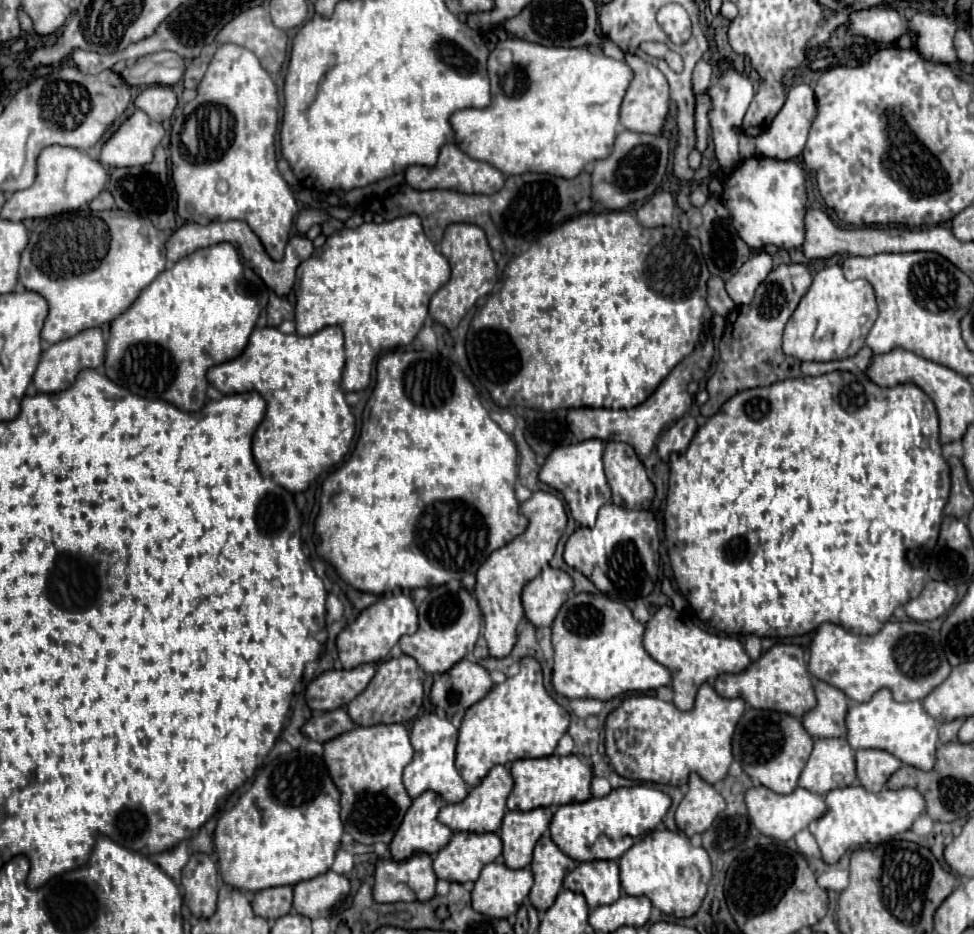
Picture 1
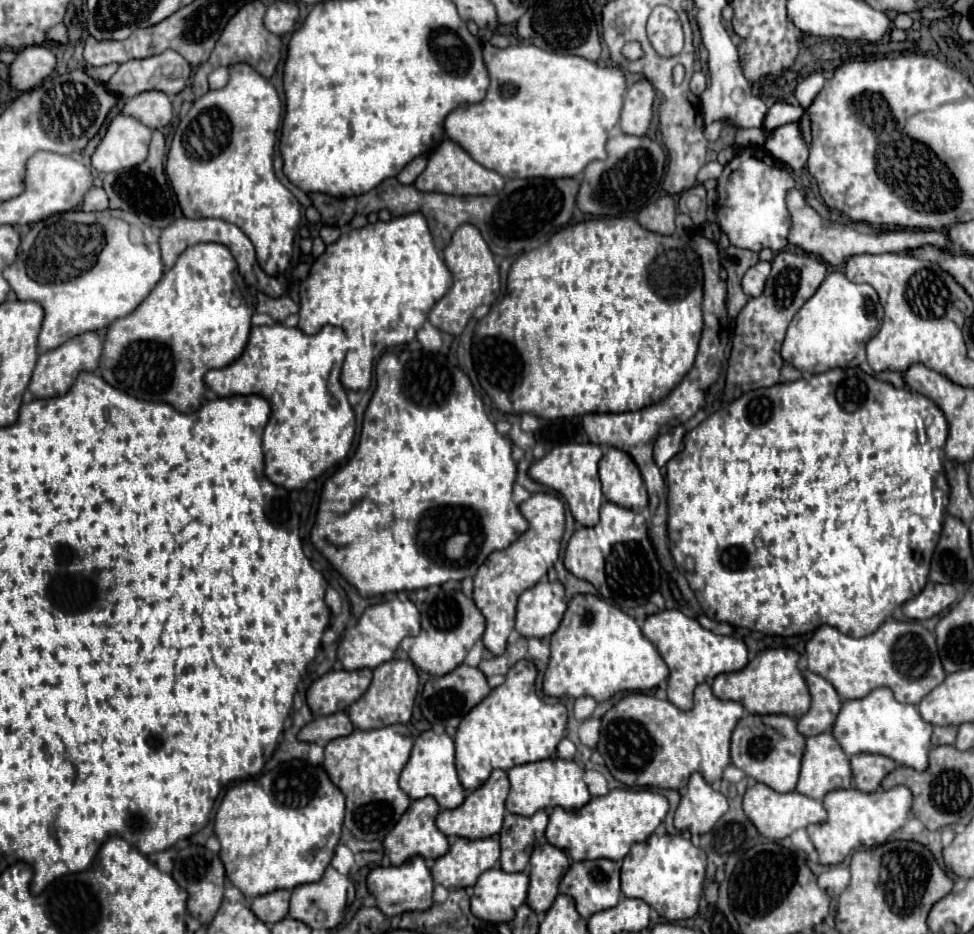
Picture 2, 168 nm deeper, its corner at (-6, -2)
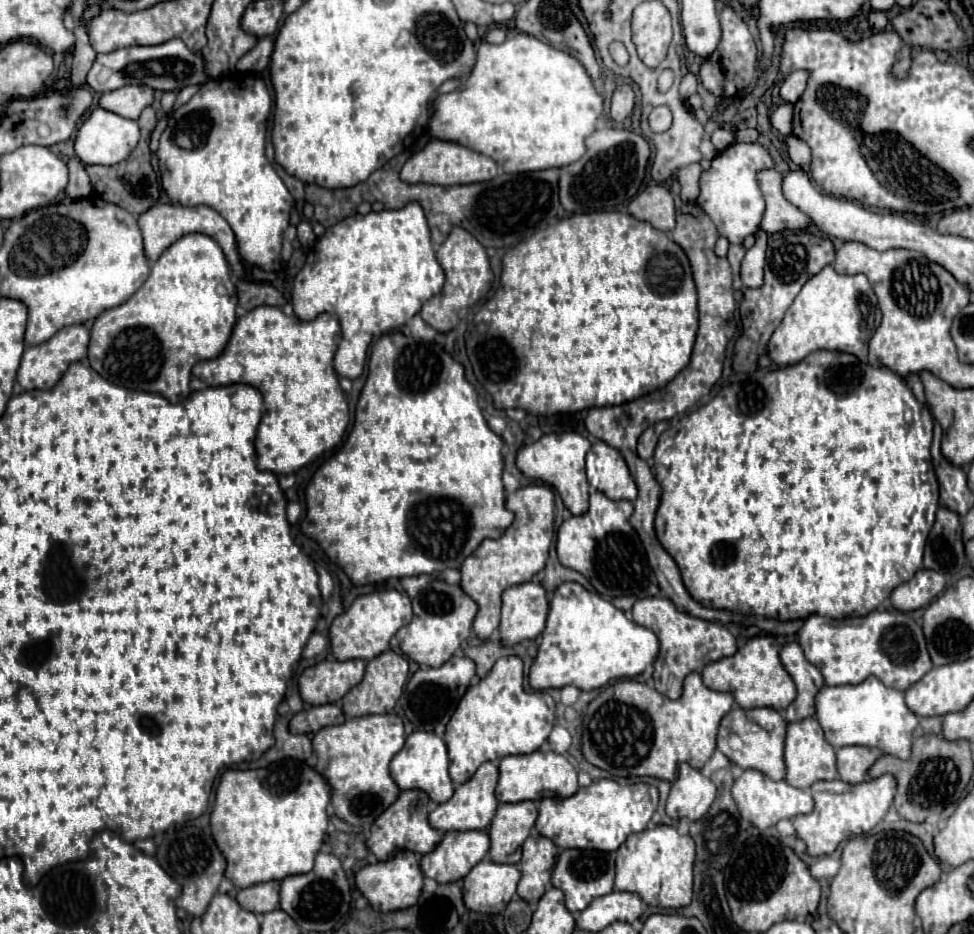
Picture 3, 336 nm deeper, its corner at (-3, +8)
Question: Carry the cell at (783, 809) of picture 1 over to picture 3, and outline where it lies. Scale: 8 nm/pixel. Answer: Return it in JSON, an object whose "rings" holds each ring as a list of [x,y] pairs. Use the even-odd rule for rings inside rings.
{"rings":[[[755,769],[743,771],[743,775],[733,783],[731,793],[733,793],[733,799],[739,807],[741,817],[751,821],[757,829],[767,829],[767,827],[777,825],[777,821],[781,821],[781,819],[793,819],[797,815],[811,813],[813,805],[815,805],[809,791],[797,789],[797,787],[789,785],[787,781],[773,781]]]}

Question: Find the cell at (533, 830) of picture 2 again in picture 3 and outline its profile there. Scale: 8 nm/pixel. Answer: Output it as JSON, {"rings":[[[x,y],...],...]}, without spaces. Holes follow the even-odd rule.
{"rings":[[[501,803],[491,821],[491,859],[495,863],[519,863],[521,847],[537,821],[537,803]]]}

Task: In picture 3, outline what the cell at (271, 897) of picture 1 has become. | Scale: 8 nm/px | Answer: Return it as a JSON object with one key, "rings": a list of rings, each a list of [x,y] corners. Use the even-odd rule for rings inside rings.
{"rings":[[[267,881],[261,885],[241,889],[237,901],[243,909],[249,909],[255,915],[269,913],[279,907],[279,881]]]}

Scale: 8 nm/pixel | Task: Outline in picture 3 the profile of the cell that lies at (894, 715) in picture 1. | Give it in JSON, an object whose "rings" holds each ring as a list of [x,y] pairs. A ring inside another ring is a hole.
{"rings":[[[867,677],[863,683],[857,685],[825,685],[817,693],[815,705],[815,717],[825,731],[825,739],[835,749],[847,745],[867,745],[877,747],[883,753],[895,755],[899,759],[909,759],[913,747],[913,731],[919,723],[919,717],[905,705],[903,691],[885,687],[877,677]]]}

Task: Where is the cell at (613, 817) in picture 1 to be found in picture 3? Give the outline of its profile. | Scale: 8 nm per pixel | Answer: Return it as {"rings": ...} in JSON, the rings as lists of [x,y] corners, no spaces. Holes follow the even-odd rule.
{"rings":[[[599,779],[589,787],[581,787],[573,797],[543,799],[539,803],[539,817],[535,827],[561,849],[617,851],[631,833],[639,833],[647,827],[651,815],[657,809],[657,799],[659,793],[653,785],[619,785],[613,779]]]}

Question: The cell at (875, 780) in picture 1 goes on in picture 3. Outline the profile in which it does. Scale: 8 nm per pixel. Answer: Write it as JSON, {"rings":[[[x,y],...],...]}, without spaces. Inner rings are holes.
{"rings":[[[841,747],[837,749],[837,769],[843,781],[863,783],[871,765],[883,755],[877,747]]]}

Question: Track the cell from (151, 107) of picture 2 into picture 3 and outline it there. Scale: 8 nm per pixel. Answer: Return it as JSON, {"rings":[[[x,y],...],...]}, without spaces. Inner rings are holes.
{"rings":[[[125,85],[121,89],[103,93],[99,105],[127,119],[139,119],[141,111],[155,101],[155,91],[147,85]]]}

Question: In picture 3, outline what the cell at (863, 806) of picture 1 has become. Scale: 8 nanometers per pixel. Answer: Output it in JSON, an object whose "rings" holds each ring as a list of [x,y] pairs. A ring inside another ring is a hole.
{"rings":[[[889,775],[867,779],[859,785],[851,785],[841,779],[813,783],[811,795],[815,799],[815,809],[809,815],[799,815],[793,819],[797,835],[807,845],[807,853],[813,857],[829,855],[847,837],[869,833],[879,821],[883,821],[883,817],[891,809],[895,791],[897,791],[897,781],[893,781],[893,777]]]}

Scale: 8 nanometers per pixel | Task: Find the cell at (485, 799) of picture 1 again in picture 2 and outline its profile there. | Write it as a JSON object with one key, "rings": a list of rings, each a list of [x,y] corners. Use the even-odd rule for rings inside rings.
{"rings":[[[496,769],[490,773],[488,781],[478,787],[476,791],[472,791],[464,803],[456,809],[446,809],[446,811],[440,811],[438,817],[436,817],[436,827],[446,835],[456,835],[456,837],[464,837],[464,839],[484,839],[484,837],[492,837],[496,835],[500,829],[502,829],[502,821],[504,821],[504,801],[508,797],[508,791],[510,791],[510,783],[508,783],[508,777],[502,769]]]}

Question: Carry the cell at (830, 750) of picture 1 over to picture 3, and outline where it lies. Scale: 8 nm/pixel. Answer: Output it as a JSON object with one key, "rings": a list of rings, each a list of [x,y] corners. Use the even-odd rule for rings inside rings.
{"rings":[[[807,717],[799,723],[787,725],[787,739],[785,739],[785,765],[787,775],[785,781],[797,789],[809,789],[815,781],[821,779],[837,779],[837,755],[835,749],[827,743],[823,729],[815,717]]]}

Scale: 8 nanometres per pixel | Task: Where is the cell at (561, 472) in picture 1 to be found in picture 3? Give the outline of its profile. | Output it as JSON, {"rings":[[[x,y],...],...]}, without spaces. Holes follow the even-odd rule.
{"rings":[[[551,433],[543,435],[535,443],[523,445],[517,453],[517,467],[523,475],[541,479],[543,483],[555,487],[565,503],[565,507],[573,515],[585,513],[589,509],[589,483],[587,483],[587,473],[585,473],[585,455],[591,449],[591,443],[587,437],[579,433]]]}

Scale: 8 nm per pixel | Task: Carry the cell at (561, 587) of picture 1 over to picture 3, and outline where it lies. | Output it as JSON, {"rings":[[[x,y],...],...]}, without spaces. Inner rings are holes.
{"rings":[[[527,581],[521,585],[507,587],[501,599],[503,599],[503,609],[501,609],[499,631],[501,631],[501,639],[505,645],[517,645],[521,641],[531,641],[541,635],[541,631],[545,629],[547,613],[549,613],[549,599],[541,583]]]}

